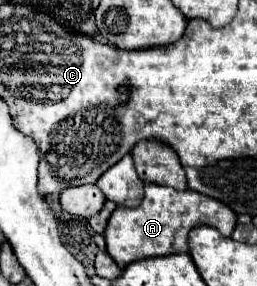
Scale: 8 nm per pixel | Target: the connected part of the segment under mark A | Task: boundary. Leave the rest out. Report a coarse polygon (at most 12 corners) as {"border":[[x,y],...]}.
{"border":[[146,183],[138,207],[116,207],[106,251],[124,269],[188,251],[188,233],[228,237],[238,217],[192,189]]}

